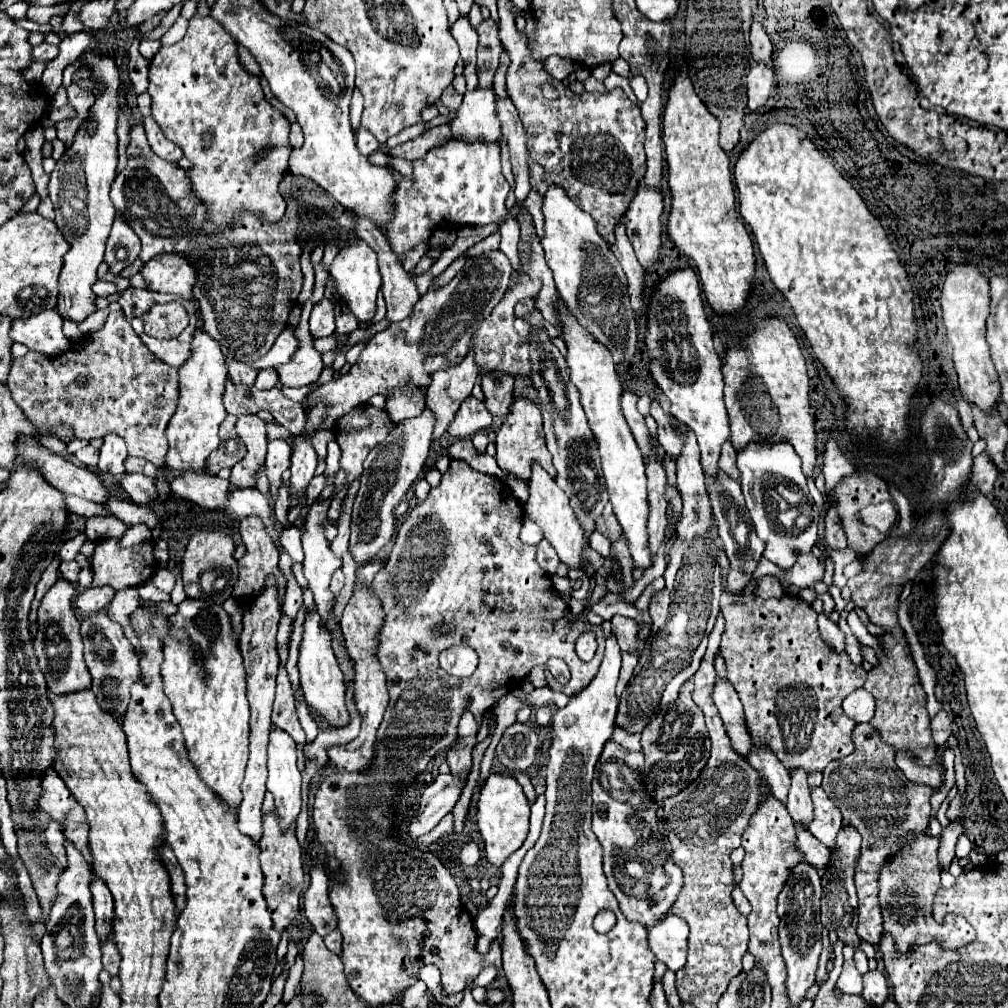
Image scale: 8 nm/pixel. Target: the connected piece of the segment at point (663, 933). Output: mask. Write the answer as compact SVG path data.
M668 913L666 919L648 929L648 943L658 961L666 963L670 971L678 971L686 965L688 923Z

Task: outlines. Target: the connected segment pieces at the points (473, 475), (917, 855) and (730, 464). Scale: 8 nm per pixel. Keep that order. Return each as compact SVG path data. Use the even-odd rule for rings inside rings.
M452 461L448 473L442 475L442 483L430 489L426 501L420 501L410 509L406 521L398 529L390 559L370 585L382 599L386 613L386 621L380 629L378 661L388 679L390 705L378 729L376 759L372 761L372 767L366 773L348 773L328 763L312 809L318 841L328 851L328 869L338 871L342 867L346 875L342 885L330 885L330 903L334 905L338 929L344 937L340 955L344 975L352 991L368 1005L398 1001L400 995L418 981L418 971L428 963L440 969L446 995L460 993L466 987L466 979L476 979L488 965L496 965L498 971L502 971L502 951L496 941L492 943L490 953L480 955L476 951L474 923L470 913L466 917L452 873L436 855L416 849L410 841L392 831L394 801L406 799L414 789L416 775L426 769L428 761L456 743L458 721L464 711L470 711L480 727L482 717L492 711L490 707L516 689L528 677L532 667L546 665L550 657L566 661L572 679L570 683L560 685L550 671L544 671L548 685L568 697L576 695L594 679L604 655L606 635L602 627L590 625L586 617L572 615L570 607L554 591L552 579L546 577L546 571L538 565L536 547L524 545L518 539L522 517L520 503L500 479L474 471L464 461ZM442 623L456 625L456 631L450 635L436 635L434 627ZM584 629L592 629L598 635L598 651L588 663L580 661L574 651L574 641ZM452 645L468 645L478 653L480 665L472 677L444 677L444 671L438 665L438 655Z
M920 835L908 841L900 855L892 857L880 873L880 905L884 915L884 933L896 939L900 951L912 945L938 943L942 949L958 949L974 941L974 929L962 916L948 914L942 924L932 917L932 901L940 889L940 867L938 867L938 839L930 835Z
M730 441L724 443L722 447L722 455L720 455L720 469L724 473L728 473L732 479L738 481L738 467L736 467L736 451L730 447Z

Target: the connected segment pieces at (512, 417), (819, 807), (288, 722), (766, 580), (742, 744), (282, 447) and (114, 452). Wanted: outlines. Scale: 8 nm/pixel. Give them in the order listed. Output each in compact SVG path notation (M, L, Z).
M516 397L512 407L510 407L510 415L504 419L498 435L496 435L496 461L498 467L522 481L530 481L530 471L534 463L540 463L550 477L556 475L552 459L550 459L550 451L546 449L546 439L544 439L544 431L542 431L542 415L540 415L540 407L530 403L524 397Z
M822 787L812 789L812 801L814 801L814 821L810 823L810 833L828 849L834 847L834 839L842 827L842 815L838 807L828 799Z
M280 667L278 673L278 687L276 687L276 701L272 709L272 723L286 731L294 741L296 741L297 766L302 773L305 769L306 758L304 747L306 745L306 735L304 729L300 727L300 721L296 717L296 707L294 707L294 693L290 689L288 673L284 667Z
M762 577L758 581L758 589L756 589L756 595L762 597L762 599L770 599L770 597L782 597L784 595L784 587L778 579L774 577Z
M718 681L712 693L712 699L720 711L720 717L724 721L726 733L732 741L734 751L738 751L738 755L742 755L746 759L746 755L750 753L750 733L748 727L744 723L744 711L742 711L742 703L738 699L738 693L734 691L732 683L726 681Z
M276 439L268 443L266 455L266 475L270 481L270 495L276 501L278 489L282 485L282 473L290 467L290 447L284 439Z
M108 433L104 437L104 445L100 449L100 461L98 461L98 471L102 473L110 473L110 475L124 475L128 453L126 453L126 443L122 441L122 437Z

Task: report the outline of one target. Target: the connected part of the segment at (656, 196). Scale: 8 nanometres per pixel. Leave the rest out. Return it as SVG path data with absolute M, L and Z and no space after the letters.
M640 185L624 217L626 233L630 235L634 253L644 269L652 269L652 265L660 259L662 211L664 211L662 193Z

